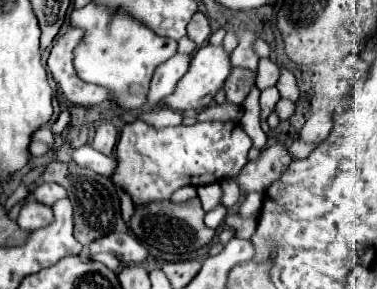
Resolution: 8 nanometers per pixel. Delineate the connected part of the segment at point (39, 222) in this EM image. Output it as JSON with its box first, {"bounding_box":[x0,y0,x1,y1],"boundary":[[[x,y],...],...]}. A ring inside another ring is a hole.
{"bounding_box":[17,199,53,232],"boundary":[[[27,199],[21,205],[21,211],[19,211],[17,217],[17,224],[22,229],[31,232],[49,225],[49,221],[53,221],[53,215],[51,213],[53,213],[51,207]]]}

